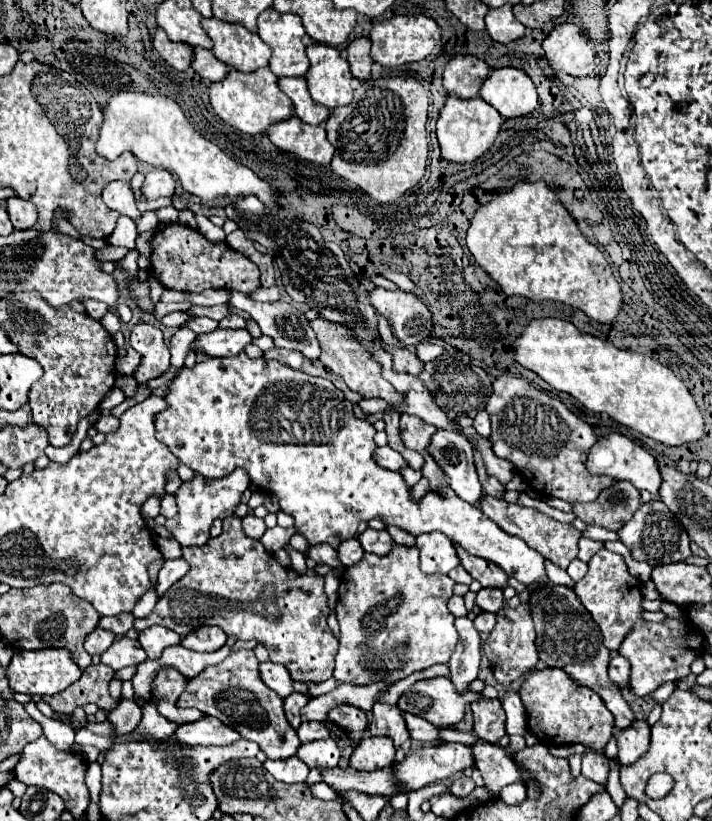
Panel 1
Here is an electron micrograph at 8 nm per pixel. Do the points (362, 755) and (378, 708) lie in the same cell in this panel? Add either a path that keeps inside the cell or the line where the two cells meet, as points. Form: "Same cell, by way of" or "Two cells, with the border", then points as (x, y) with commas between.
Two cells, with the border (368, 734), (370, 736), (390, 737), (393, 740), (394, 746), (397, 748)

